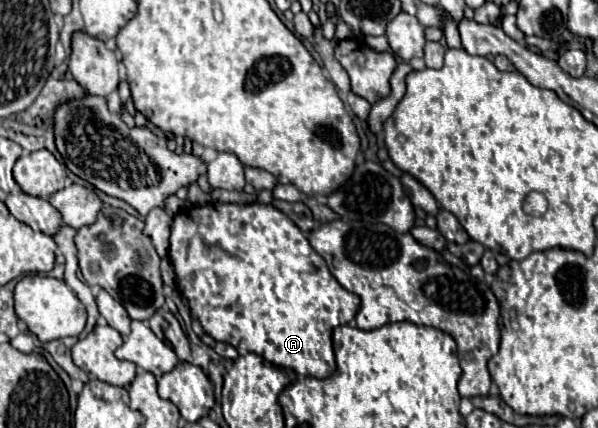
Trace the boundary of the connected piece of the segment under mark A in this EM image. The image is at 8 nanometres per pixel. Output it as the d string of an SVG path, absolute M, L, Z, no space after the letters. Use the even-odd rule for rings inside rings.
M210 202L178 212L172 224L168 256L176 272L176 286L188 300L190 314L216 342L226 342L234 348L244 344L248 352L260 354L268 362L304 376L326 378L334 374L332 330L354 320L360 298L338 284L302 230L272 204Z

